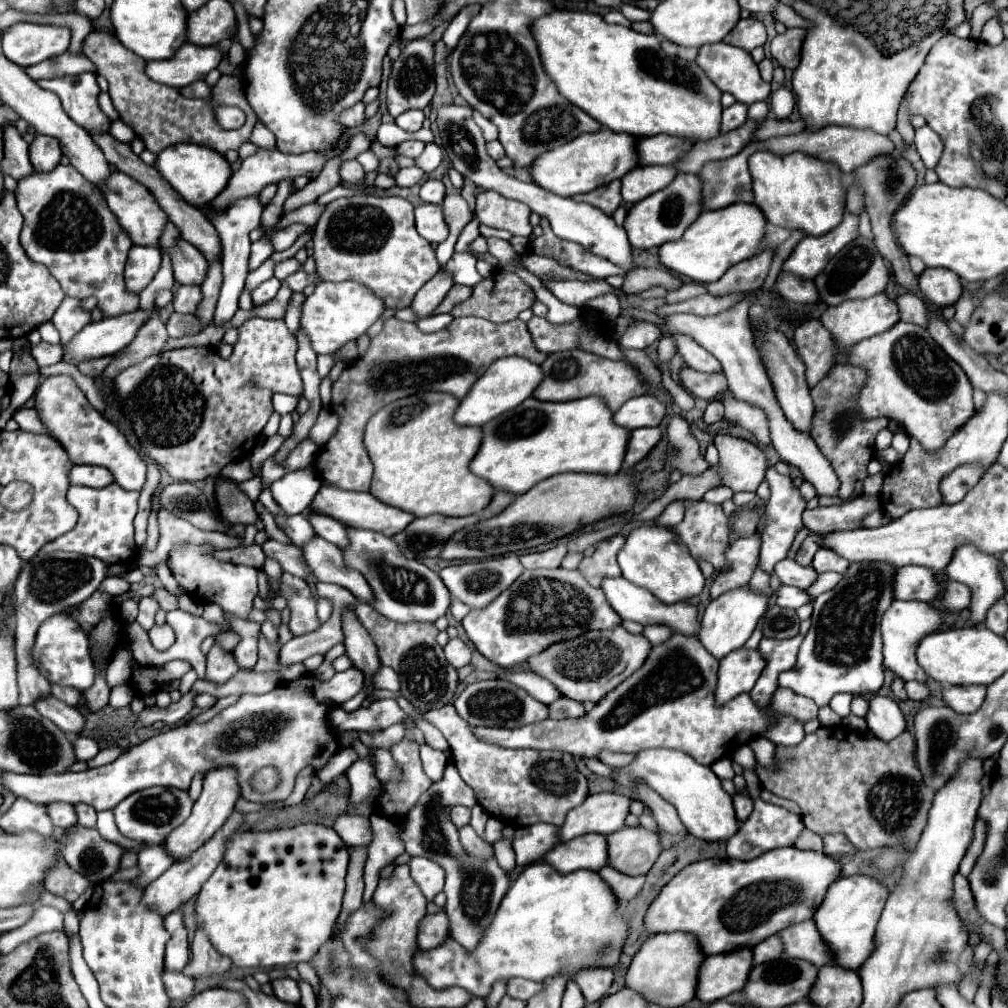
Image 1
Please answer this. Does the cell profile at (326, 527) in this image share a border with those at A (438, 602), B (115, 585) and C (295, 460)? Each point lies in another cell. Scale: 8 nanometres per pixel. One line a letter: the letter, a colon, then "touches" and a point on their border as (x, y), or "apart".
A: touches (348, 539)
B: apart
C: apart

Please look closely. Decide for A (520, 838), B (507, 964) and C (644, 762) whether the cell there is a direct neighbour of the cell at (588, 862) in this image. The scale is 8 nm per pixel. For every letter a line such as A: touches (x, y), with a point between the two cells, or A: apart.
A: touches (548, 850)
B: touches (567, 873)
C: apart

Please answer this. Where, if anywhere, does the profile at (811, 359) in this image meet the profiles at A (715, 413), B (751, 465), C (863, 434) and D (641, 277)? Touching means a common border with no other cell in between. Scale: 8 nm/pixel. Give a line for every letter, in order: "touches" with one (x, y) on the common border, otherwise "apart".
A: apart
B: apart
C: touches (825, 375)
D: apart

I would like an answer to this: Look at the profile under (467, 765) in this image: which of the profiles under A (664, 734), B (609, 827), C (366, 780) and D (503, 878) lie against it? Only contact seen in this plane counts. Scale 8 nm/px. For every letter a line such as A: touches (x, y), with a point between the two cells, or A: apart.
A: touches (519, 747)
B: touches (572, 809)
C: apart
D: touches (465, 781)

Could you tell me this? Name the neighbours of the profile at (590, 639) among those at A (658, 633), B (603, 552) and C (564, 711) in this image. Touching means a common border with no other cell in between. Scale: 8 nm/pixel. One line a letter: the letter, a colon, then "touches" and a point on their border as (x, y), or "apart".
A: touches (647, 639)
B: apart
C: touches (572, 698)

